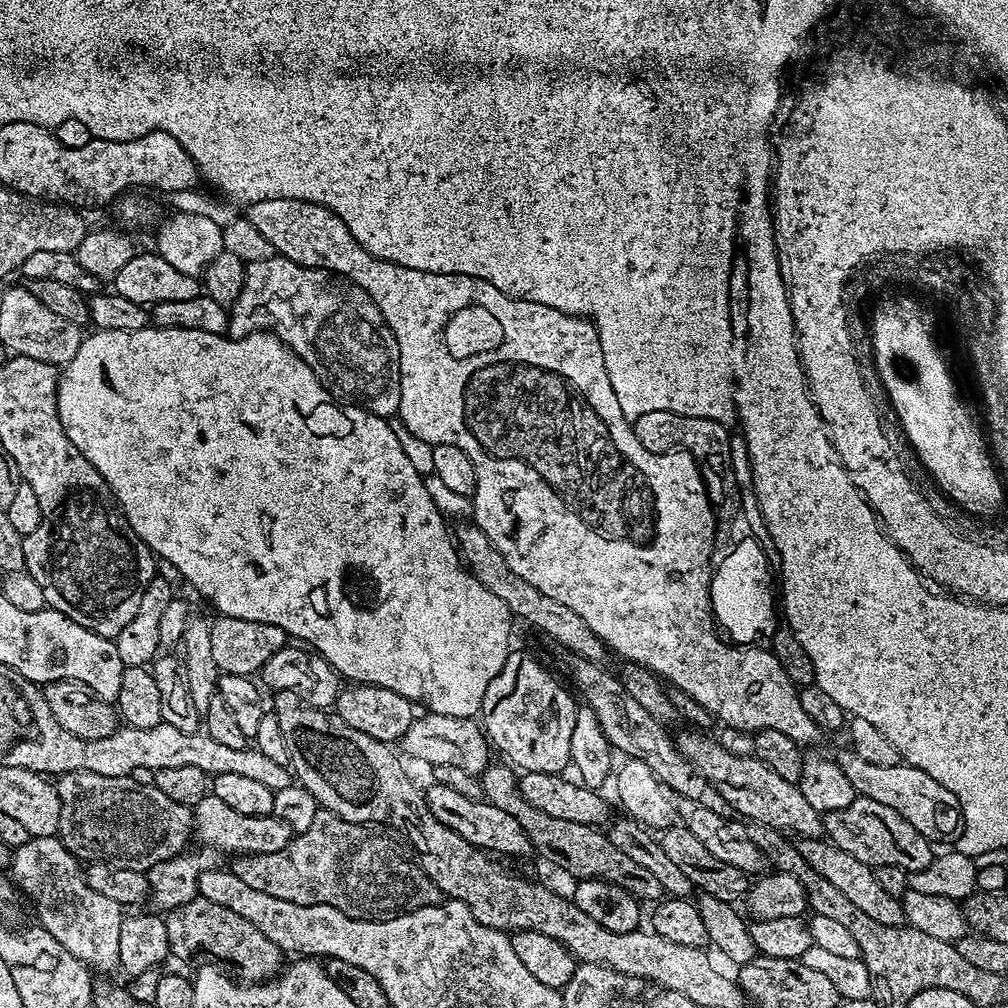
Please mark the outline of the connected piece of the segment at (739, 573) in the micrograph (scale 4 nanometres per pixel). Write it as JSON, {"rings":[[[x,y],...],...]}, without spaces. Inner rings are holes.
{"rings":[[[752,536],[744,537],[736,544],[734,550],[725,553],[720,564],[715,567],[711,582],[712,612],[717,625],[729,634],[733,643],[740,646],[748,646],[755,643],[758,637],[770,638],[778,627],[778,606],[774,604],[776,586],[774,583],[774,572],[770,570],[767,551],[761,547],[759,541]]]}

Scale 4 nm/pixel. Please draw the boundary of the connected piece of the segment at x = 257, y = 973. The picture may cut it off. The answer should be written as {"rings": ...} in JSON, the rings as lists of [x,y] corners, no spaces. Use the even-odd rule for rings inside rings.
{"rings":[[[197,894],[190,902],[171,909],[164,916],[164,921],[166,934],[170,934],[170,953],[180,960],[204,956],[200,958],[211,958],[224,966],[233,964],[240,968],[248,982],[271,980],[281,971],[279,946],[270,942],[270,938],[266,938],[254,922],[246,922],[246,918],[234,914],[234,910],[226,910],[226,906],[218,906],[218,902],[210,902],[205,896]]]}

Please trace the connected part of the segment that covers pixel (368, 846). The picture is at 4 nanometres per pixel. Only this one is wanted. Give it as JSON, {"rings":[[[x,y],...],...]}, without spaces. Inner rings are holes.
{"rings":[[[320,810],[310,828],[300,835],[293,835],[282,850],[261,856],[241,855],[233,859],[236,861],[230,864],[230,870],[235,876],[242,878],[246,886],[251,886],[253,890],[262,890],[262,894],[270,898],[282,898],[286,902],[299,904],[334,906],[339,912],[355,920],[387,918],[441,903],[442,894],[438,886],[423,872],[419,863],[405,851],[402,844],[400,849],[399,843],[401,841],[383,826],[346,822],[333,812]]]}

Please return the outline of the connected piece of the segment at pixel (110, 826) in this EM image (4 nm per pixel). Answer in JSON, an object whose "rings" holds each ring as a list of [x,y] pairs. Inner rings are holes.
{"rings":[[[65,772],[55,781],[60,795],[60,841],[81,862],[103,862],[117,868],[129,868],[147,873],[158,862],[181,855],[194,836],[194,812],[189,805],[166,798],[155,783],[143,785],[131,776],[107,776],[93,772]]]}

